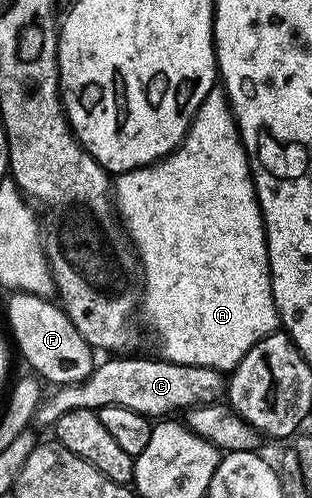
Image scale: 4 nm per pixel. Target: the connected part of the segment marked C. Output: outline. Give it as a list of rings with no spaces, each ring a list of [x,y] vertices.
[[[113,356],[107,361],[101,361],[94,367],[91,377],[87,381],[75,385],[58,387],[55,394],[44,399],[34,415],[36,425],[51,428],[66,412],[79,410],[100,410],[103,407],[125,407],[132,411],[139,412],[148,418],[163,418],[175,410],[183,412],[192,409],[194,406],[205,406],[207,403],[220,401],[227,390],[227,380],[224,373],[211,368],[203,368],[201,365],[183,365],[169,362],[165,359],[154,358],[133,358],[137,356]]]

